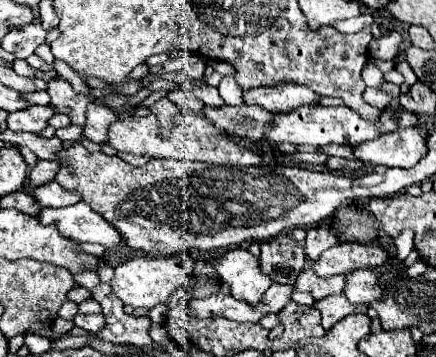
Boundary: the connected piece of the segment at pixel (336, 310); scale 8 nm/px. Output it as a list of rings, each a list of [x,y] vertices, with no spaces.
[[[332,295],[332,297],[320,299],[320,301],[314,303],[314,307],[322,313],[322,327],[324,327],[326,331],[332,329],[340,319],[344,319],[346,315],[352,315],[352,313],[364,313],[364,315],[368,315],[370,319],[378,317],[378,313],[376,313],[374,307],[348,303],[346,295]]]

